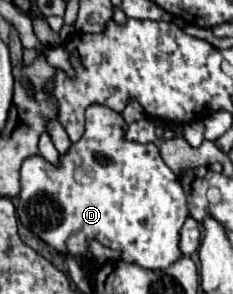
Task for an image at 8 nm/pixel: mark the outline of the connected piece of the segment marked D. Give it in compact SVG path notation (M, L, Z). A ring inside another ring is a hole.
M98 104L86 108L84 134L78 142L70 146L70 150L84 152L76 154L68 162L68 166L66 154L60 154L58 164L50 164L40 154L28 156L22 162L16 216L56 254L68 254L78 262L94 262L94 256L90 252L90 240L98 240L100 244L122 252L122 260L126 262L136 262L150 270L164 270L184 256L180 252L180 228L190 216L186 206L186 194L178 176L164 164L160 148L152 142L140 144L134 140L126 140L126 130L128 124L124 122L122 114Z

